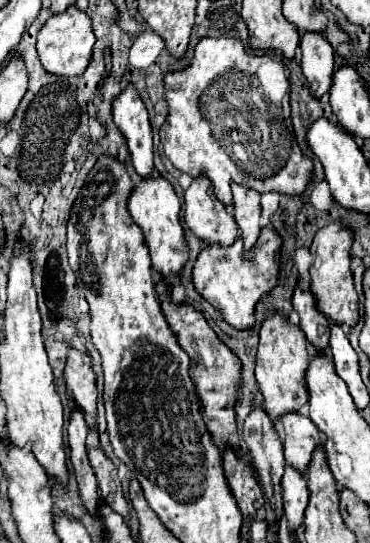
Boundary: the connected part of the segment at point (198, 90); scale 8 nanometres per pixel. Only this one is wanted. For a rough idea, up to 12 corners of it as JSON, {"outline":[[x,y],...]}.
{"outline":[[201,38],[165,74],[165,156],[245,248],[259,194],[301,194],[289,70]]}

